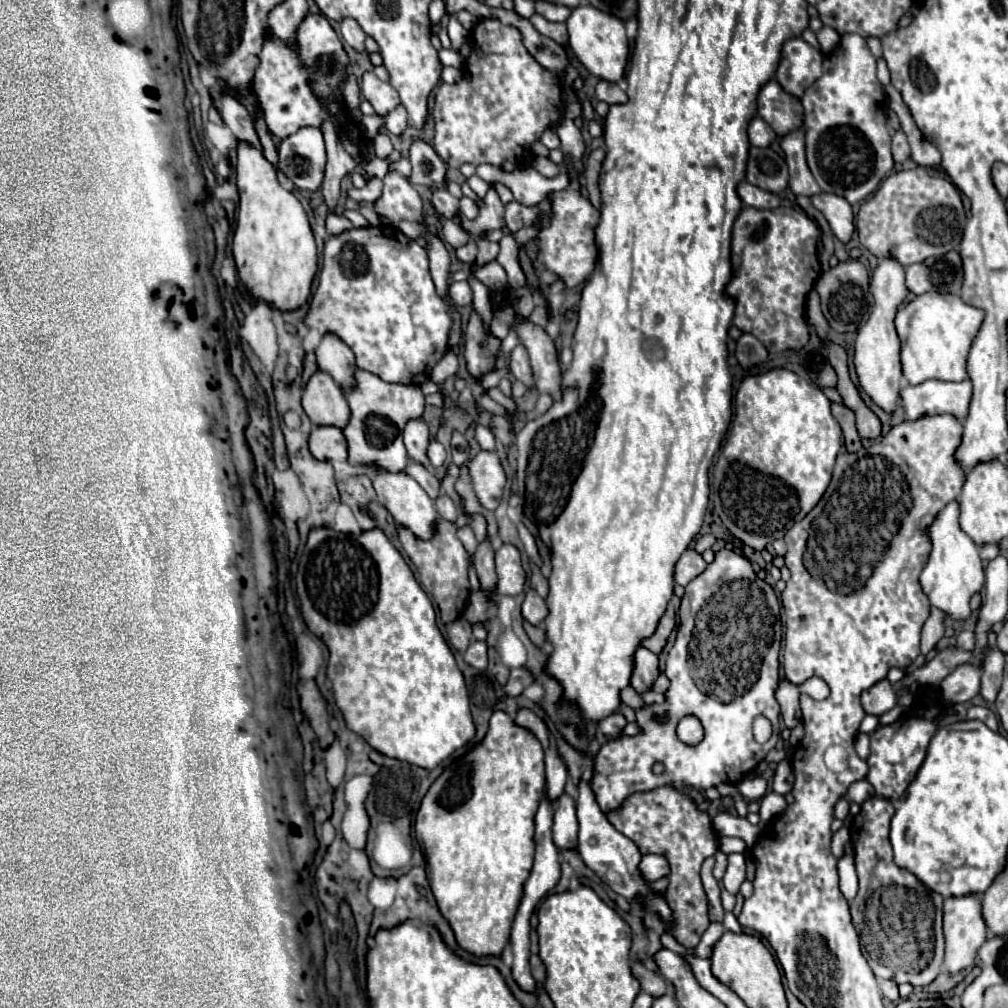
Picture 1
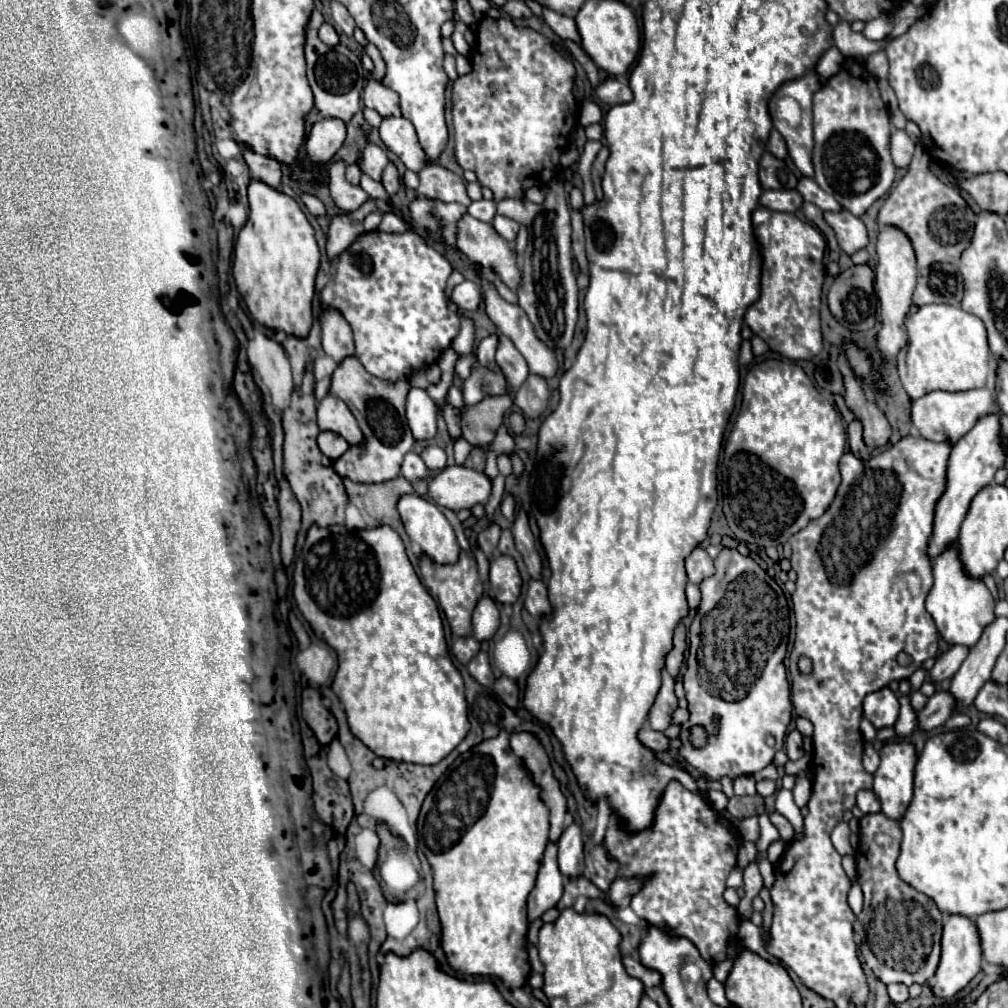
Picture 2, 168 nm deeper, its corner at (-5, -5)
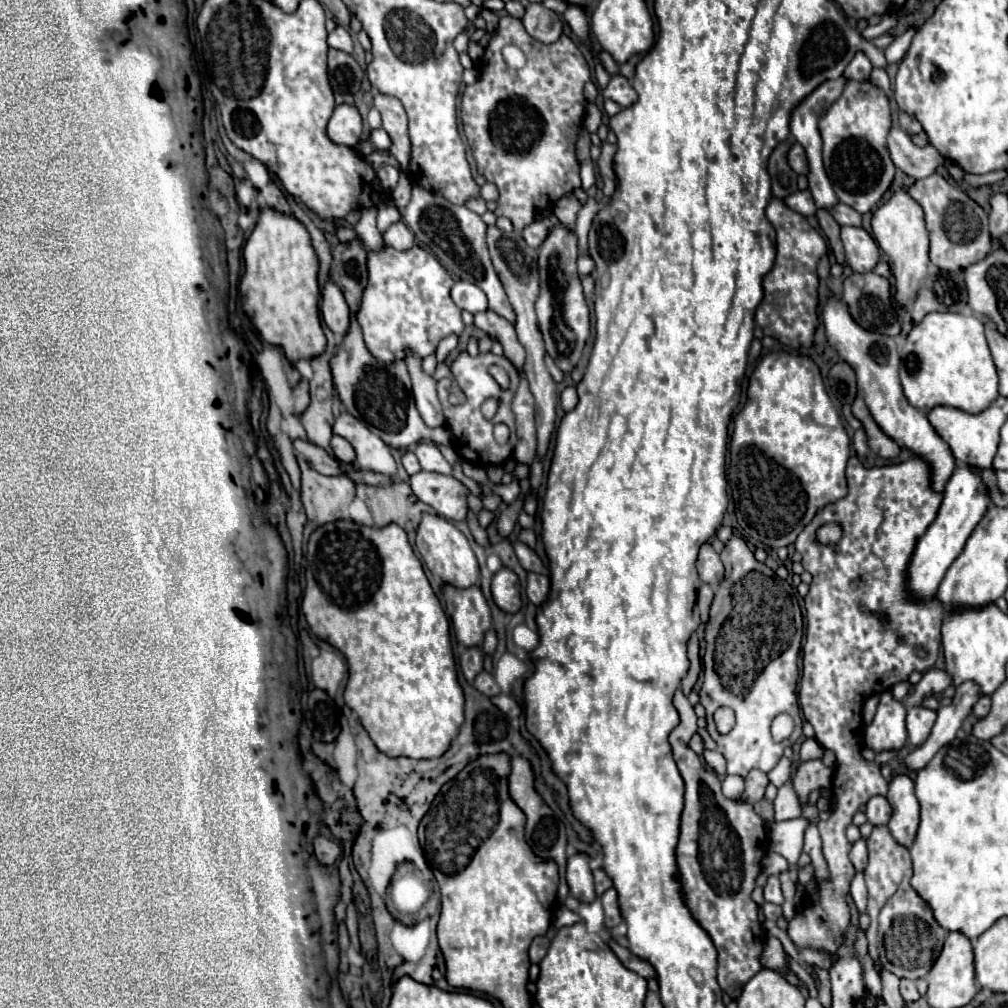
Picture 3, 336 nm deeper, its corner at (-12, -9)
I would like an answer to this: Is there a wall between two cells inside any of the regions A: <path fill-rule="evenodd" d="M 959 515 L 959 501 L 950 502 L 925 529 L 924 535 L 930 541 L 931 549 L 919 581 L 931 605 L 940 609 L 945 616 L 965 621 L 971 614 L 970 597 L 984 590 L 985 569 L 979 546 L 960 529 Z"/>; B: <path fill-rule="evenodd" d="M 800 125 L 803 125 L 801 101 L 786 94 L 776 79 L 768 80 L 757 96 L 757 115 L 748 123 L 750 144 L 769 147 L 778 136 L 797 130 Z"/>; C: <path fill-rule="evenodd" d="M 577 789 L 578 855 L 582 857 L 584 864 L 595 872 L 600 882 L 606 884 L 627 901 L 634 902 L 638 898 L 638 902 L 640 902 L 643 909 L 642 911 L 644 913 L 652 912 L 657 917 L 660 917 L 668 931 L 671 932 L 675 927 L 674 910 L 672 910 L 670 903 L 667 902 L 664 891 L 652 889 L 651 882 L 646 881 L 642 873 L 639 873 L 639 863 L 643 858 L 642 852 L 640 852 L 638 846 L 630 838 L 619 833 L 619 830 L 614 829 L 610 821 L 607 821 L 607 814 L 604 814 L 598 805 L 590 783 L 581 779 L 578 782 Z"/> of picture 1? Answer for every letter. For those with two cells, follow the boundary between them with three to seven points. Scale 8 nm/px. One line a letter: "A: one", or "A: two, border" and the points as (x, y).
A: one
B: two, border (756, 115), (761, 117), (778, 135)
C: one

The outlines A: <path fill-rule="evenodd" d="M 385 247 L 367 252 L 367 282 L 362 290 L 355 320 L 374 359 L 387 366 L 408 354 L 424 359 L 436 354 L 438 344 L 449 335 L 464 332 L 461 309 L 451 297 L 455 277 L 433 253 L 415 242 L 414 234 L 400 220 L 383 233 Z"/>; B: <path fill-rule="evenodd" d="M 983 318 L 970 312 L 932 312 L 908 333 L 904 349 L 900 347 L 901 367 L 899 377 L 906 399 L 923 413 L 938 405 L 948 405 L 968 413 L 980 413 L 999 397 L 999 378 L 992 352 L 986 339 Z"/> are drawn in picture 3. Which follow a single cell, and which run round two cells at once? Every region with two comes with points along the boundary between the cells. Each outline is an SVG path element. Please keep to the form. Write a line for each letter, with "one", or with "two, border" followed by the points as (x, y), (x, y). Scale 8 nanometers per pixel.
A: two, border (416, 243), (405, 250), (397, 250), (393, 246), (385, 245)
B: one

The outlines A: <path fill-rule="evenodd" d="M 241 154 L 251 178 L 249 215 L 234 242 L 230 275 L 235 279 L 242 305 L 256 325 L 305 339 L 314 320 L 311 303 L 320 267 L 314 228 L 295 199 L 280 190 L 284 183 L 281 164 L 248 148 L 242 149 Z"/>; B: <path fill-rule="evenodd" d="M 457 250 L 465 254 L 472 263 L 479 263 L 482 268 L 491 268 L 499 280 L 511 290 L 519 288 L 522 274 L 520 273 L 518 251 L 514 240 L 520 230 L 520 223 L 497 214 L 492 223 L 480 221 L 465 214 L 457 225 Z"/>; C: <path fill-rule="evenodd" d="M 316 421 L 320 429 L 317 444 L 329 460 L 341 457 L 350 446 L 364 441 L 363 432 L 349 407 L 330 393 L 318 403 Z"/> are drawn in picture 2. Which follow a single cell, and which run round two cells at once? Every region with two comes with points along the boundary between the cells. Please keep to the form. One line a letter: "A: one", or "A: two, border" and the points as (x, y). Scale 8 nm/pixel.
A: two, border (251, 180), (260, 180), (275, 189), (279, 189)
B: two, border (492, 223), (492, 226), (505, 239), (513, 241)
C: two, border (320, 432), (323, 430), (337, 432), (350, 445)

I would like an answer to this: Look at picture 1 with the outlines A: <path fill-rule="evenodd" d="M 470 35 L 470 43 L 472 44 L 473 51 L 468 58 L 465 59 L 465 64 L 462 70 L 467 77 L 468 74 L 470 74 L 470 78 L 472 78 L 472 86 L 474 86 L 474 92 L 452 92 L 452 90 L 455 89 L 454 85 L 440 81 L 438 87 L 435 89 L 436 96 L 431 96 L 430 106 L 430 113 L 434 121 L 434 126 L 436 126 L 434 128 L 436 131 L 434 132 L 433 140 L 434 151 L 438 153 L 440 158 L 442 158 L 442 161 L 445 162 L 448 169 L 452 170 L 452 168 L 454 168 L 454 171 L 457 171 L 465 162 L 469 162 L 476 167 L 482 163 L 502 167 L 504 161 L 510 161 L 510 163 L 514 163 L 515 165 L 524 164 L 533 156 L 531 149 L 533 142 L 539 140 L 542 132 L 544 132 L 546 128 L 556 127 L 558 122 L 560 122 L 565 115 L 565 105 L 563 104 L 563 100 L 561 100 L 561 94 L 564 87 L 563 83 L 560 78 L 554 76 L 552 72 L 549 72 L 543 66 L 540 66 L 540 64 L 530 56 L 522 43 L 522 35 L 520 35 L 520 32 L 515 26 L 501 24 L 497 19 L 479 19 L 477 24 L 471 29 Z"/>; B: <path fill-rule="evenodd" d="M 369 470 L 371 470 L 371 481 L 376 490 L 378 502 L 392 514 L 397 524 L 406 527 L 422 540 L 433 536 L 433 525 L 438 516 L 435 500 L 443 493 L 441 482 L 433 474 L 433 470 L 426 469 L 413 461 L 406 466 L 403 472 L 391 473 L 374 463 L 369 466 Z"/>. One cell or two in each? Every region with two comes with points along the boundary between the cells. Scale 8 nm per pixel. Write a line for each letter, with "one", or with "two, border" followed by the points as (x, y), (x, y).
A: one
B: two, border (404, 471), (420, 486), (434, 501)

